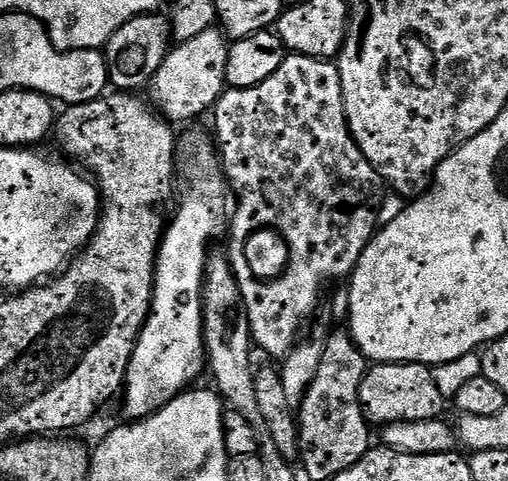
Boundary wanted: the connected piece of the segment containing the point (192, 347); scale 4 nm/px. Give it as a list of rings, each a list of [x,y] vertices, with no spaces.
[[[182,133],[177,144],[177,156],[181,161],[181,172],[187,175],[187,193],[182,193],[181,203],[173,219],[163,234],[159,244],[159,254],[155,260],[155,292],[151,295],[151,312],[143,329],[139,332],[139,341],[131,355],[127,367],[127,379],[121,392],[123,412],[128,421],[146,420],[155,411],[163,408],[174,396],[190,389],[199,375],[204,375],[207,364],[207,348],[203,344],[203,269],[207,267],[211,240],[224,235],[229,224],[229,185],[223,174],[223,165],[219,159],[219,149],[212,133]]]

